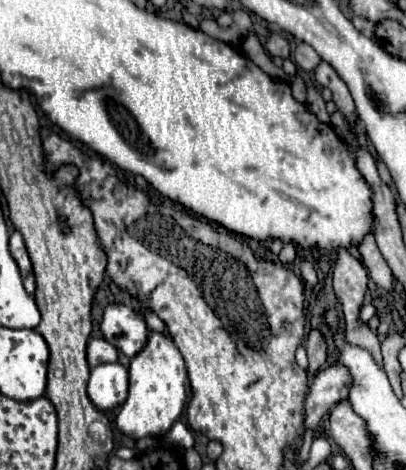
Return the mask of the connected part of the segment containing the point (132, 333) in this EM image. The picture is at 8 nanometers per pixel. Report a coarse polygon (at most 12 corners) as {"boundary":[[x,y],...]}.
{"boundary":[[108,304],[100,332],[128,358],[148,338],[134,306]]}

